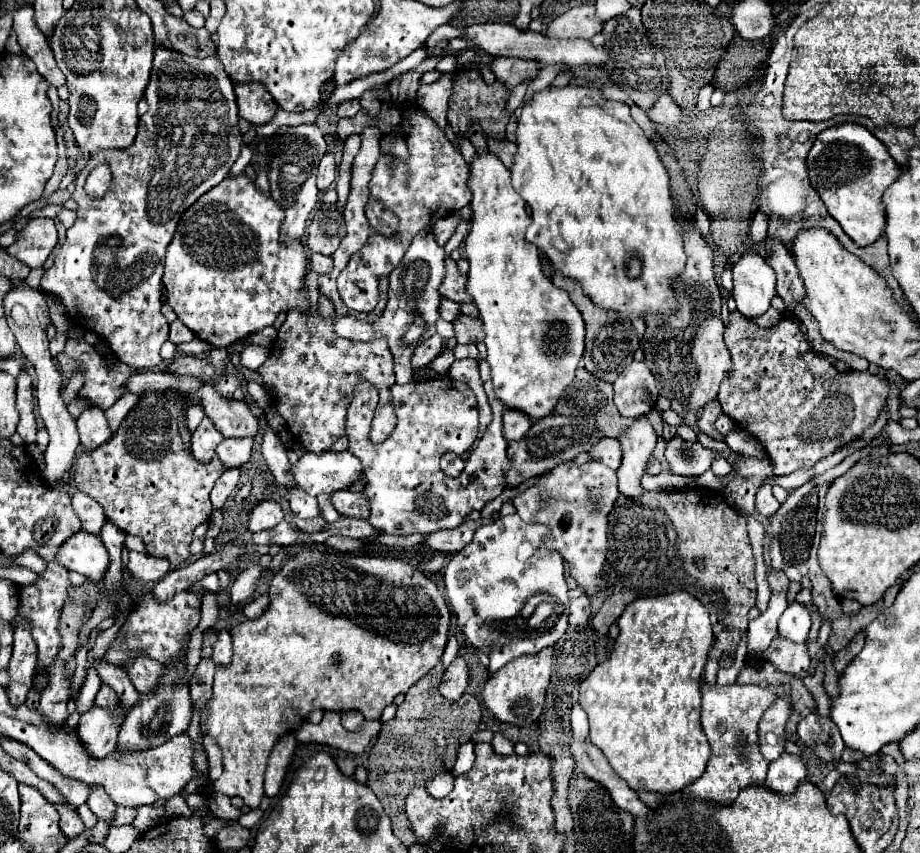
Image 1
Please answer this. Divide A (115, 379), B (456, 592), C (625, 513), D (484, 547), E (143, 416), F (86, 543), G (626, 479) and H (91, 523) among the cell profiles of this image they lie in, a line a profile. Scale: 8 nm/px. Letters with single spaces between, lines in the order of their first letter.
A
B D
C
E
F
G
H

